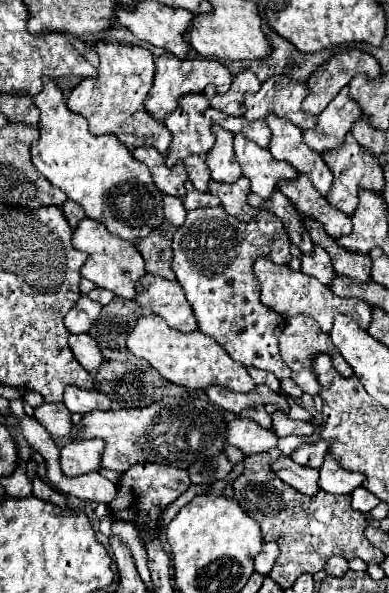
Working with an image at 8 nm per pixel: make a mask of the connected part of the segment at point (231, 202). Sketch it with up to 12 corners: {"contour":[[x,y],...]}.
{"contour":[[249,180],[209,182],[209,192],[221,200],[227,214],[241,222],[257,216],[247,204]]}

